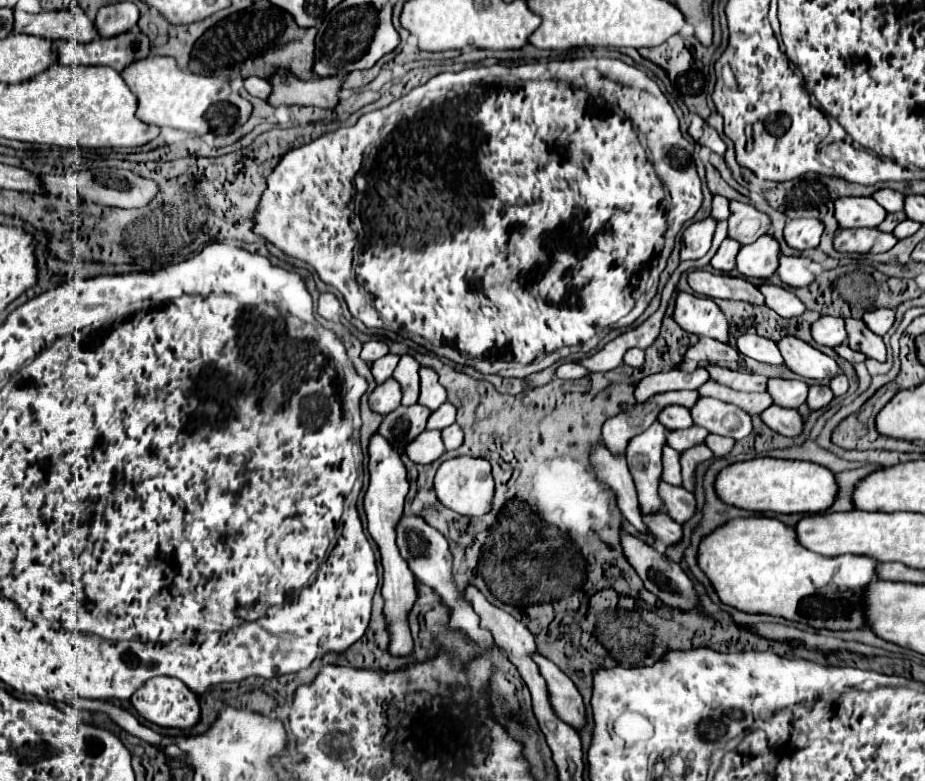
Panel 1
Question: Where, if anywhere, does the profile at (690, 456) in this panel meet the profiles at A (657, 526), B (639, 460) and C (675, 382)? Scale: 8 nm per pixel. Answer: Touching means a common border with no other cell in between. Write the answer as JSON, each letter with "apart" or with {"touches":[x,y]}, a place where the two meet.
{"A":"apart","B":"apart","C":"apart"}

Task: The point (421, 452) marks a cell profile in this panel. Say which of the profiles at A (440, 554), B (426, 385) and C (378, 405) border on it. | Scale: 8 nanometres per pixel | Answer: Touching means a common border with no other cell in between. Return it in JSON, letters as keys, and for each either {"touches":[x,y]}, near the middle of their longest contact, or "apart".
{"A":"apart","B":"apart","C":"apart"}

